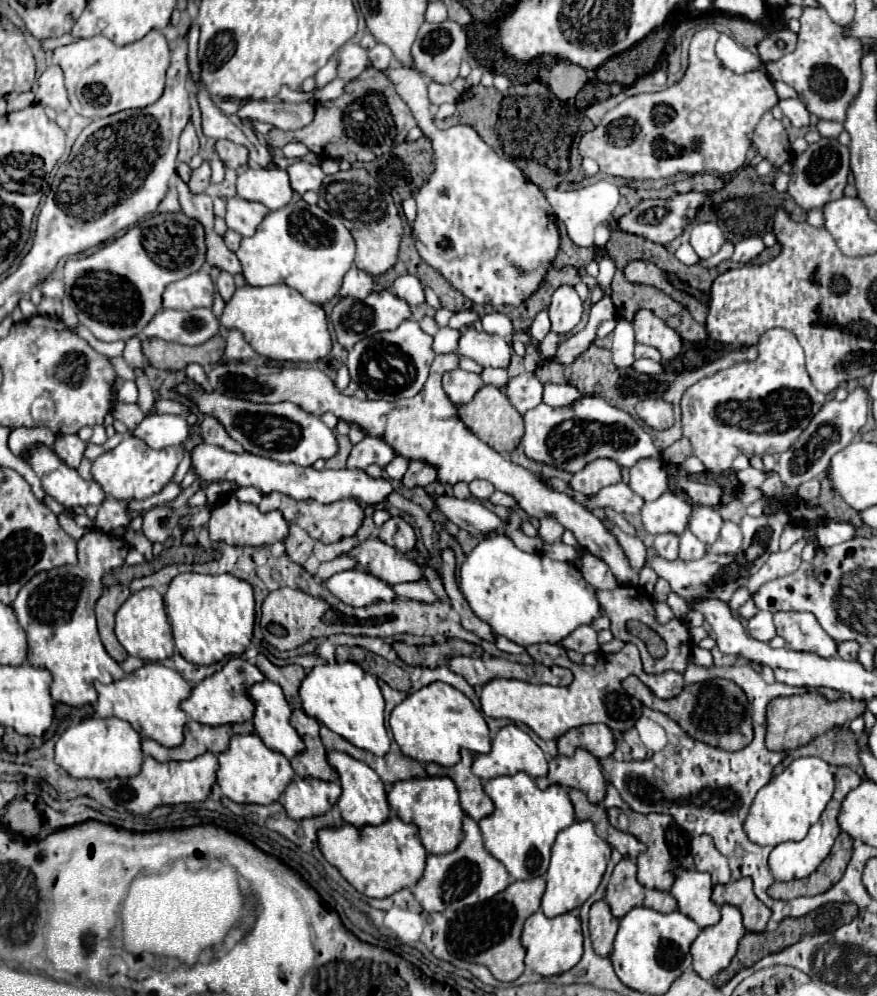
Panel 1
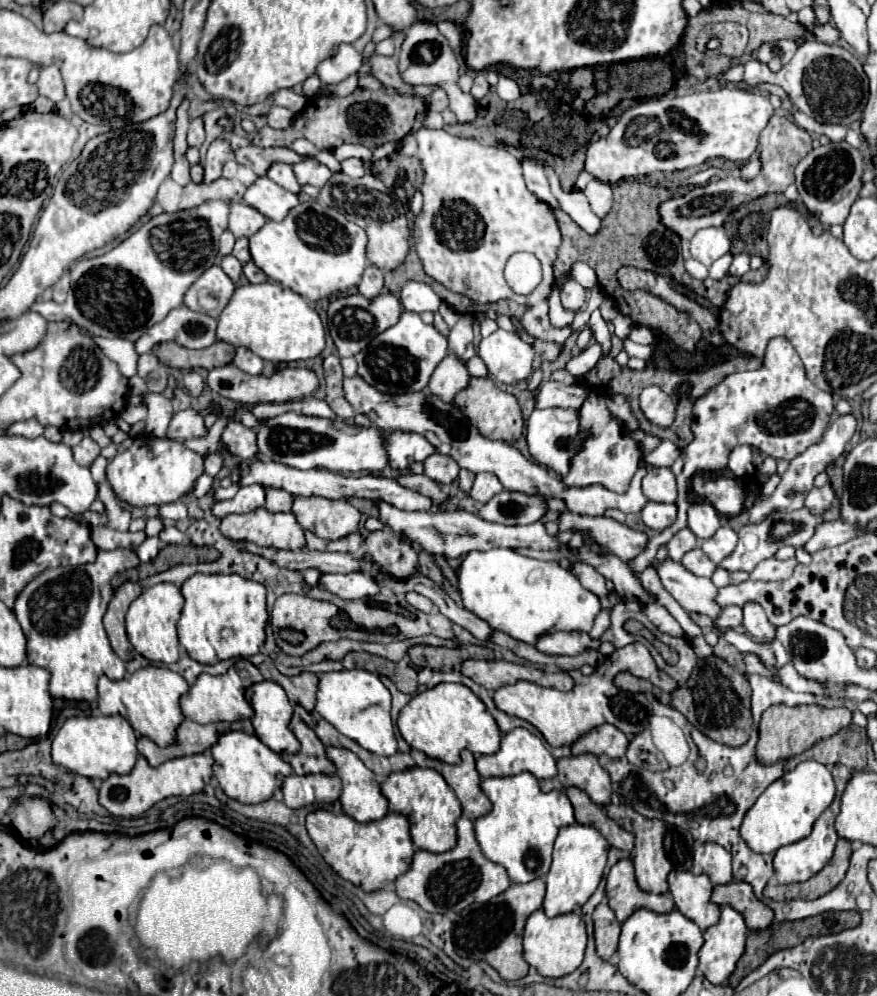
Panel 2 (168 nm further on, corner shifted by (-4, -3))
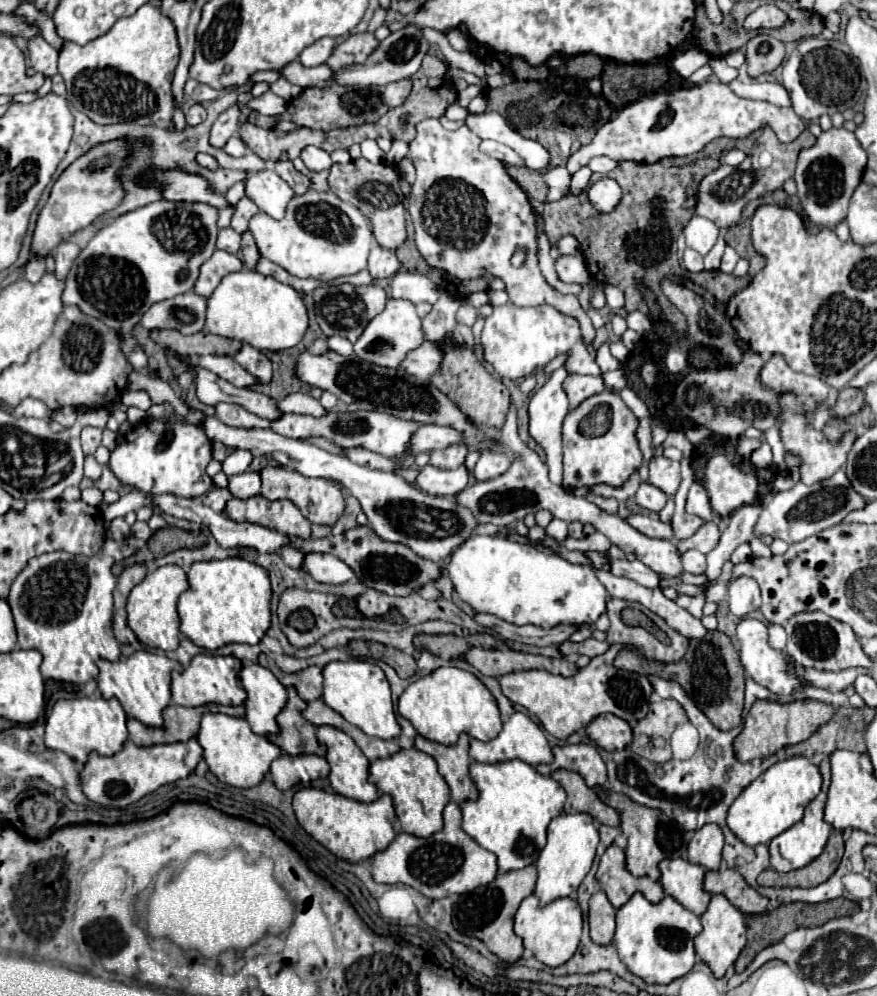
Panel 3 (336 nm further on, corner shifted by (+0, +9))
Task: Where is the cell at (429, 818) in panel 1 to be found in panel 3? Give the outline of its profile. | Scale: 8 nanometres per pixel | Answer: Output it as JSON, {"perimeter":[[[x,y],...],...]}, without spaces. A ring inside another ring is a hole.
{"perimeter":[[[415,748],[401,750],[389,758],[375,760],[369,768],[369,780],[393,798],[395,814],[399,818],[401,830],[415,834],[417,838],[429,838],[431,834],[443,830],[443,808],[451,800],[451,790],[443,776],[437,772],[435,760]]]}

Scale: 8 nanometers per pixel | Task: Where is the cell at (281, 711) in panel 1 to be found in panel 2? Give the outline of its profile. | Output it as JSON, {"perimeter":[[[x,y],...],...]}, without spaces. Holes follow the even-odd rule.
{"perimeter":[[[269,680],[251,686],[251,706],[253,706],[253,728],[255,736],[275,752],[299,750],[299,742],[289,730],[289,720],[293,706],[285,690]]]}

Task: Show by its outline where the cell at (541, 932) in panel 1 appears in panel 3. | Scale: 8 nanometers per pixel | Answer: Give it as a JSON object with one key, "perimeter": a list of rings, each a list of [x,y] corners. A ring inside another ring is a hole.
{"perimeter":[[[531,894],[521,902],[515,914],[515,934],[523,940],[523,946],[547,966],[561,966],[575,954],[581,938],[581,924],[581,908],[573,898],[559,898],[541,908],[539,900]]]}

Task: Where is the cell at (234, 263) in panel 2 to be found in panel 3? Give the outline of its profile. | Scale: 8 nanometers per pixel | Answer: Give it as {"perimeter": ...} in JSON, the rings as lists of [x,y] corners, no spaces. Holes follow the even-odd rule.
{"perimeter":[[[233,228],[219,230],[219,238],[217,238],[217,248],[219,250],[225,250],[229,254],[237,254],[239,252],[239,242],[241,242],[241,236]]]}

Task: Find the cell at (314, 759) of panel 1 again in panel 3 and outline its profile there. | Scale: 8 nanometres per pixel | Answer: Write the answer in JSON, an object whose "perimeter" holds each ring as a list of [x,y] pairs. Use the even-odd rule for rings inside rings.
{"perimeter":[[[287,688],[287,694],[289,694],[287,706],[277,716],[281,732],[271,736],[271,740],[283,752],[287,752],[291,756],[299,756],[299,754],[325,756],[327,748],[317,740],[315,726],[301,716],[301,710],[305,708],[305,702],[297,696],[295,688]]]}

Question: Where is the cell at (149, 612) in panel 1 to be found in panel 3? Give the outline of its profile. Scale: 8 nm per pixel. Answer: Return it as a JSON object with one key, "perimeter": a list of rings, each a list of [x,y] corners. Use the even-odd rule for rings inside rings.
{"perimeter":[[[161,566],[149,572],[141,584],[137,584],[127,600],[127,622],[135,636],[149,648],[161,650],[177,650],[181,642],[179,632],[179,616],[177,616],[177,600],[189,588],[187,574],[179,566]]]}

